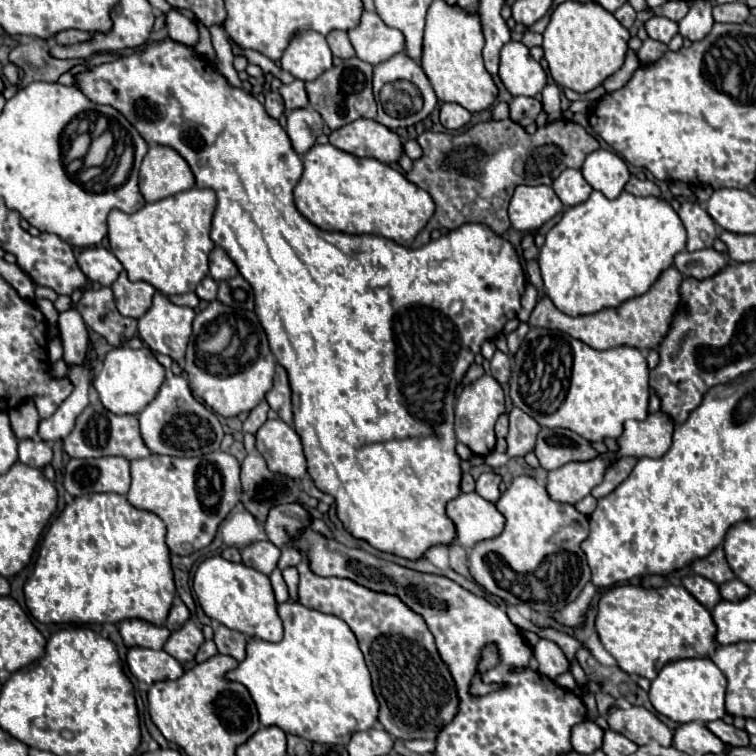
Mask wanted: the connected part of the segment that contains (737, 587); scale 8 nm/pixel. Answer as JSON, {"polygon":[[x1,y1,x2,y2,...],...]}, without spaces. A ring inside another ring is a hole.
{"polygon":[[729,580,725,584,719,586,719,592,721,592,721,598,723,600,731,600,731,602,737,602,737,600,743,600,745,596,749,596,749,588,741,582,741,580]]}

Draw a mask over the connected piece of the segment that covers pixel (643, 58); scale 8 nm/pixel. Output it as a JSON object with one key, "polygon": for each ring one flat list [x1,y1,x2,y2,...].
{"polygon":[[647,38,647,40,643,42,643,46,641,46,641,50,637,52,637,56,639,56,639,62,641,62,641,64,651,64,651,62,659,60,665,50,667,50,667,44,661,44,661,42,657,42,657,40]]}

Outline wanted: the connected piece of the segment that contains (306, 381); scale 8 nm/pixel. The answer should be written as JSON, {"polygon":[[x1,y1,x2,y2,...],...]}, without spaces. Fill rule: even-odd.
{"polygon":[[165,36,163,40,157,40,157,42,147,44,145,50,141,50,141,52,133,52,133,54,129,54,129,56,115,58,113,62,99,64,99,66,91,68,89,72,79,72,79,74,75,74,75,86,77,86,77,88,79,88,79,90,81,90,81,92,83,92,93,104,107,104,107,106,113,106,115,110,119,110,127,120,131,120,131,124,139,130,139,134,145,138,147,144,163,144,163,146,169,146,169,148,177,150,177,152,185,158,185,162,189,164,189,168,193,170,197,188,211,188,211,190,215,190,215,194,217,194,217,208,215,208,215,214,213,214,211,240,213,240,217,246,221,246,221,248,231,256,231,260,237,264,239,272,241,272,243,278,251,284,251,288,253,288,253,292,255,292,255,314,257,314,257,318,259,318,259,322,261,322,261,326,263,326,263,330,265,330,265,334,267,334,267,338,269,338,269,346,271,346,271,352,273,352,275,360,287,370,287,376,289,376,291,398,293,398,293,416,295,416,295,432,301,436,301,442,303,442,303,452,305,452,305,458,307,458,307,472,311,472,311,478,313,478,313,482,315,482,315,486,317,486,319,490,323,490,323,492,327,492,327,494,331,494,331,496,335,498,335,502,337,502,337,516,339,516,339,520,345,524,345,528,347,528,355,538,363,538,363,540,367,540,373,548,383,550,383,552,397,554,397,556,407,558,407,560,417,560,417,558,421,558,421,556,425,554,425,550,431,548,431,546,435,546,435,544,451,544,451,542,455,540,455,524,447,518,447,514,445,514,445,504,447,504,449,500,457,498,459,492,461,492,461,490,459,490,459,482,461,482,461,468,459,468,459,464,461,464,461,460,459,460,459,456,457,456,457,452,455,452,455,442,457,442,457,438,455,438,455,432,453,432,453,416,455,416,455,414,453,414,453,400,455,400,455,388,457,388,457,384,459,384,459,378,463,378,463,372,467,370,467,366,473,364,473,358,475,358,475,354,481,350,481,344,483,344,485,340,493,340,497,334,501,334,501,330,503,330,503,326,505,326,505,316,507,316,509,320,511,320,511,318,517,318,517,312,521,310,519,300,521,300,521,294,523,294,523,290,525,290,525,272,523,272,523,268,521,268,521,264,519,264,519,258,517,258,517,252,513,250,513,246,511,246,507,240,503,240,501,236,497,236,495,232,491,232,491,230,489,230,487,226,483,226,483,224,465,224,465,226,461,226,461,228,457,228,457,230,453,230,453,232,441,236,439,240,433,240,433,242,429,242,429,244,425,244,425,246,421,246,421,248,417,248,417,250,413,250,413,248,405,248,405,246,399,246,399,244,395,244,393,240,387,240,387,238,381,238,381,236,371,236,371,234,355,236,355,234,327,232,327,230,317,228,317,226,311,224,307,218,303,218,303,216,299,214,299,210,295,208,295,204,293,204,293,188,295,188,295,184,297,184,299,178,301,178,303,164,301,164,301,158,295,154,295,150,293,150,293,146,291,146,291,140,289,140,287,132,281,128,279,120,271,118,271,116,265,112,263,104,261,104,253,94,245,92,243,88,235,88,235,86,231,86,231,84,227,82,227,78,225,78,225,76,223,76,223,74,221,74,221,72,219,72,209,60,205,60,201,54,197,54,197,50,195,50,193,46,179,44,179,42,171,40,169,36]]}

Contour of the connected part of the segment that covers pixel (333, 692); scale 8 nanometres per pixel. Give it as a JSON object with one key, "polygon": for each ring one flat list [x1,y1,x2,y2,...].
{"polygon":[[299,602,279,604,279,616,285,624,285,636,281,642,271,644,259,638,251,638,247,644,247,658,239,668,227,674,229,680,241,682,251,692,259,710,263,726,279,726,287,734,301,736,309,742,323,744,347,744,355,732,373,728,379,712,377,696,363,652,359,650,357,638,351,628,337,616,311,610]]}

